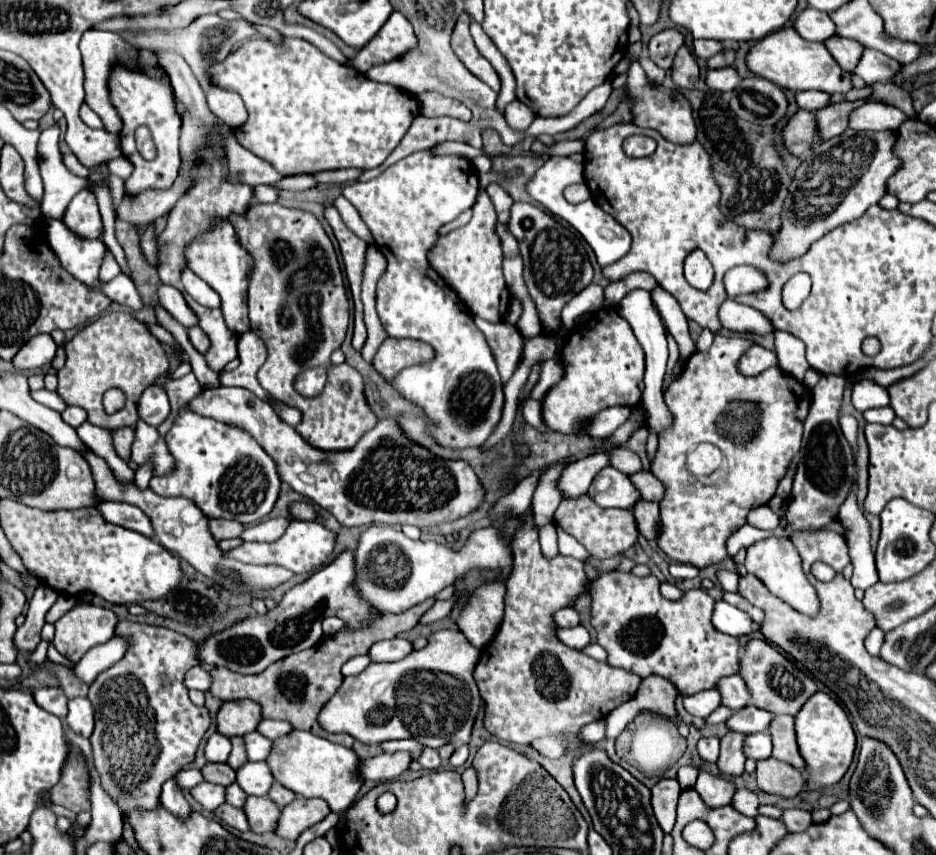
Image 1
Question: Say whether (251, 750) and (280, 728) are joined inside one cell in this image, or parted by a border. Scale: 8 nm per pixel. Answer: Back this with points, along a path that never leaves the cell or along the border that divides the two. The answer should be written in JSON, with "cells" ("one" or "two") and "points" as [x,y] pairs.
{"cells":"two","points":[[255,731],[258,731],[260,734],[262,734],[262,736],[265,736],[266,738],[269,738],[273,741]]}

